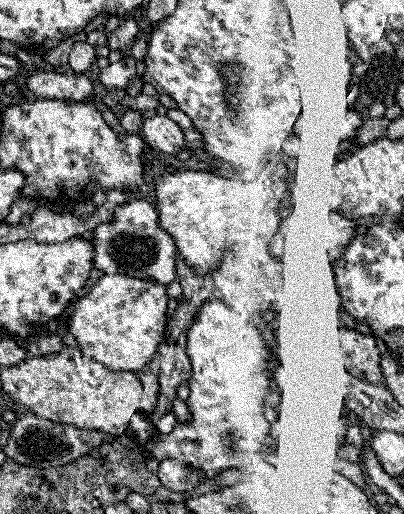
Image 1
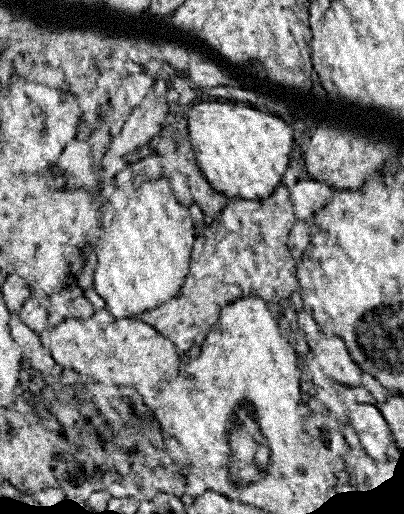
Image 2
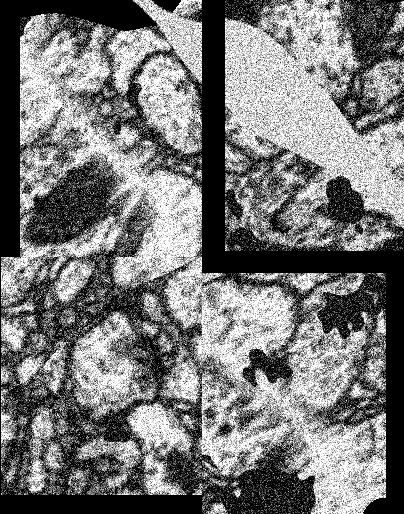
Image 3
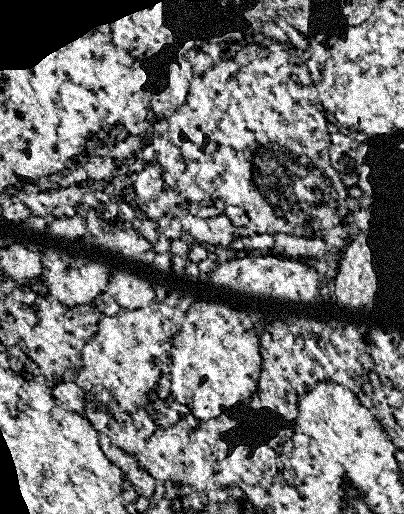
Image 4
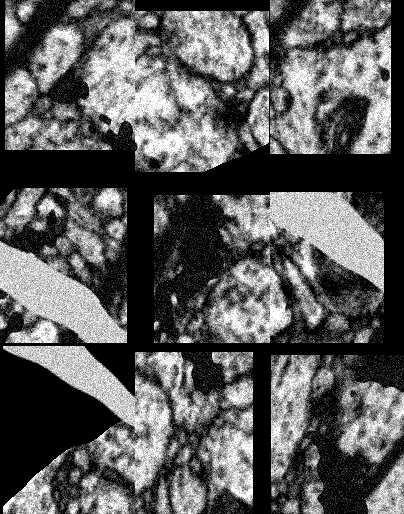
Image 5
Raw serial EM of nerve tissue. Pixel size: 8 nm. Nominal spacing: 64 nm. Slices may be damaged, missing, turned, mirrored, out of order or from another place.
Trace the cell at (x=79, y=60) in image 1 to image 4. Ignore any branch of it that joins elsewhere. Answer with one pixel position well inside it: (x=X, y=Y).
(x=98, y=169)

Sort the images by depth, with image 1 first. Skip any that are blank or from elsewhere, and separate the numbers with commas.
1, 3, 5, 4, 2

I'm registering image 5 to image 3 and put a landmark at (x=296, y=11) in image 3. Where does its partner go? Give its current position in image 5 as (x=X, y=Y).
(x=180, y=130)

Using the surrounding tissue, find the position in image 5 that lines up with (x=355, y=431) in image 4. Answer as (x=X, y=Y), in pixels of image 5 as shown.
(x=143, y=444)

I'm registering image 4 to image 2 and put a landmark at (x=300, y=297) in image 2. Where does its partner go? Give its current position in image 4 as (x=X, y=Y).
(x=374, y=372)

